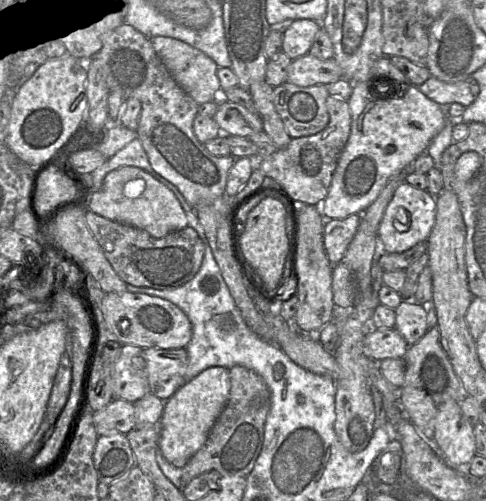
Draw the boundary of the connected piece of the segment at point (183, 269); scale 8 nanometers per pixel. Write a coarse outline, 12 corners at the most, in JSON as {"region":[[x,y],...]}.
{"region":[[95,214],[88,228],[124,282],[158,290],[196,275],[190,226],[162,238]]}

